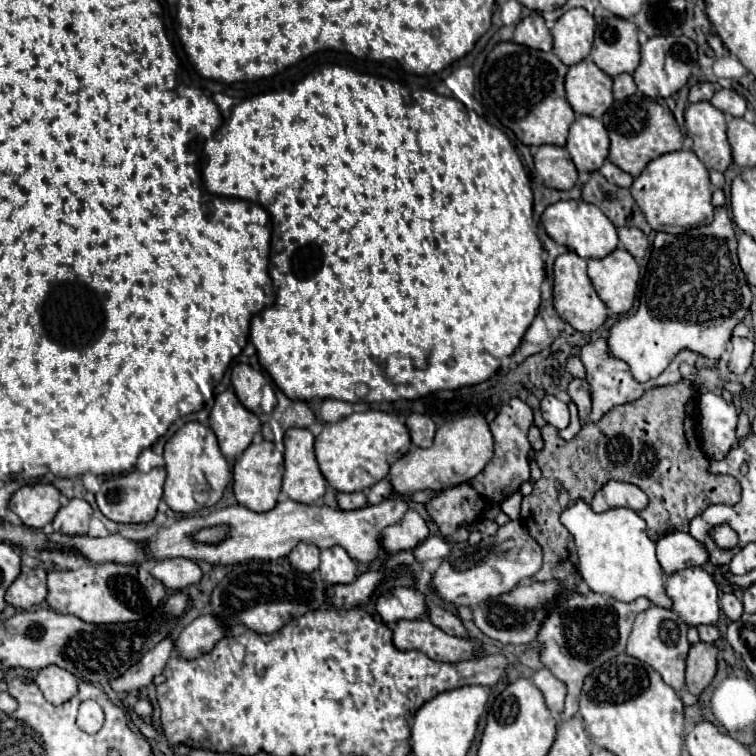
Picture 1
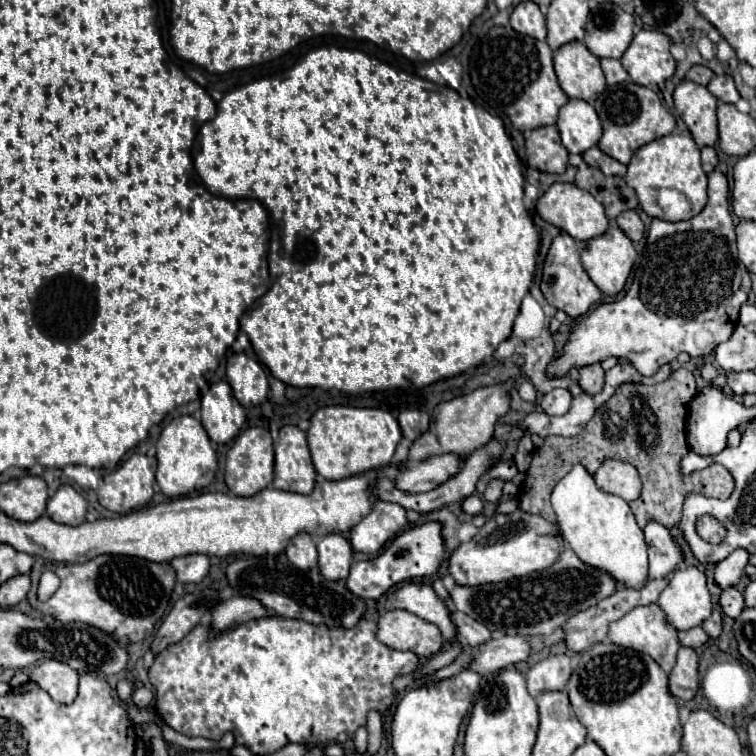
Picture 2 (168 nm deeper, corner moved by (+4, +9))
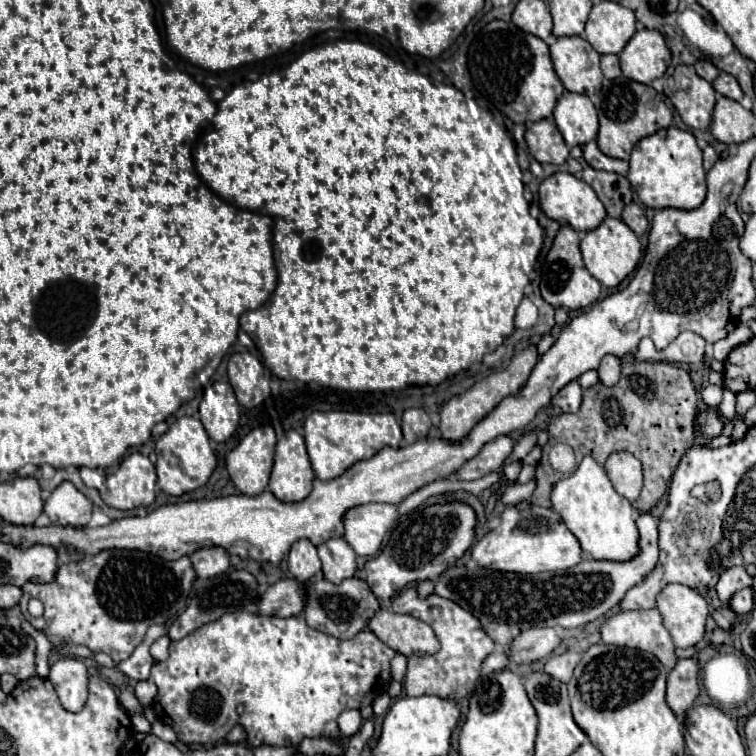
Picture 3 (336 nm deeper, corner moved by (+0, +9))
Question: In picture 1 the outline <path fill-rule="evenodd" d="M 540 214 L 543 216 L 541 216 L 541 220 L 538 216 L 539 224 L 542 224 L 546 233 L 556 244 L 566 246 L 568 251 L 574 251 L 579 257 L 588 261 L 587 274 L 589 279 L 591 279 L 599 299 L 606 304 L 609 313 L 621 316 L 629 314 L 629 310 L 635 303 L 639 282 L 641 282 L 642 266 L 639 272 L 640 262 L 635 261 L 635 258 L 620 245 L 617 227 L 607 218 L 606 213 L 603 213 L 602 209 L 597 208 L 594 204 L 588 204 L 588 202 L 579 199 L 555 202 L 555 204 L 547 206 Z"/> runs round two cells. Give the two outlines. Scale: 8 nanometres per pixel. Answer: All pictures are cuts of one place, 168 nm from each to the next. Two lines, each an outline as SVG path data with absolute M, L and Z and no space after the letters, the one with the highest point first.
M582 199L555 202L555 204L547 206L540 214L543 214L543 216L541 216L541 220L538 216L538 222L542 224L549 237L556 244L566 246L568 251L574 251L585 261L588 261L590 258L602 260L602 258L609 256L620 245L617 227L607 218L606 213L603 213L602 209L597 208L594 204L588 204L588 202L584 202Z
M622 245L602 260L588 260L587 274L609 313L629 314L641 282L642 266L639 272L639 265Z

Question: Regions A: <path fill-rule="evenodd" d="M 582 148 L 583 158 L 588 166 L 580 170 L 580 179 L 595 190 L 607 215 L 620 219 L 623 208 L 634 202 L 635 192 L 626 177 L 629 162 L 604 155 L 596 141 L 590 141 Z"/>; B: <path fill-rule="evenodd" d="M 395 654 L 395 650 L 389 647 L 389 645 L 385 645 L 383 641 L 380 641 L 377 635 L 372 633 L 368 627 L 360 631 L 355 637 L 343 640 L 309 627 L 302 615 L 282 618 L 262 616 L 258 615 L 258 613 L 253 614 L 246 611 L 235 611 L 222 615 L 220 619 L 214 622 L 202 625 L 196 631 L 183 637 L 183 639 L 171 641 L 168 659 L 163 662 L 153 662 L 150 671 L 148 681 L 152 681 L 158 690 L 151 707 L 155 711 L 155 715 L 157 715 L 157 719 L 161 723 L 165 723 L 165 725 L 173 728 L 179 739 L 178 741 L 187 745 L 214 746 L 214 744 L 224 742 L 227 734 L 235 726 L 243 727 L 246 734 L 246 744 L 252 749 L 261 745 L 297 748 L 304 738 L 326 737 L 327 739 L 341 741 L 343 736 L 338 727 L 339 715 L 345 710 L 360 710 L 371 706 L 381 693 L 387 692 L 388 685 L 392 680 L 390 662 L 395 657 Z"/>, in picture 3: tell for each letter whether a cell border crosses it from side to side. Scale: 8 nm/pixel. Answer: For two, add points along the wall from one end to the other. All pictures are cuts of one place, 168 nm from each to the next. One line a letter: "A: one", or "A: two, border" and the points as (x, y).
A: two, border (588, 166), (616, 172), (625, 176)
B: one

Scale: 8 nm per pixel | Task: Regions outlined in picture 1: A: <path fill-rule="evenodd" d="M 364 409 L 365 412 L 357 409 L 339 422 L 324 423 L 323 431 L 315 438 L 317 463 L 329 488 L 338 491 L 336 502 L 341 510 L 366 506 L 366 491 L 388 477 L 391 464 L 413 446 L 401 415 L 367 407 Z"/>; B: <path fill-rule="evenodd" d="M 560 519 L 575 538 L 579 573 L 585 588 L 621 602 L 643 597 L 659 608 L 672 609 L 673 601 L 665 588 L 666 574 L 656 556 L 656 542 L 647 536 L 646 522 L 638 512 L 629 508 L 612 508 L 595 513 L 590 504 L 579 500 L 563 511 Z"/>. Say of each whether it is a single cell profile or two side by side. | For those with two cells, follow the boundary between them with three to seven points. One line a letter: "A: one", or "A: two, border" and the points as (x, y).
A: two, border (365, 491), (351, 491), (338, 492)
B: one

